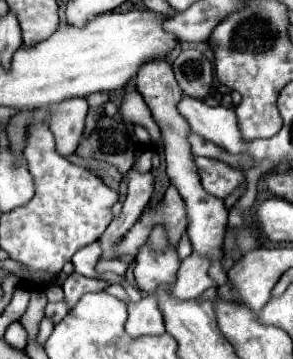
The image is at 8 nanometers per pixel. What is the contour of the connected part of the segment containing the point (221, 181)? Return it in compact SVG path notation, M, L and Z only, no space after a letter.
M199 156L195 158L195 162L199 168L203 188L217 198L227 198L239 184L245 182L245 176L239 170L227 164L219 164L219 160Z

